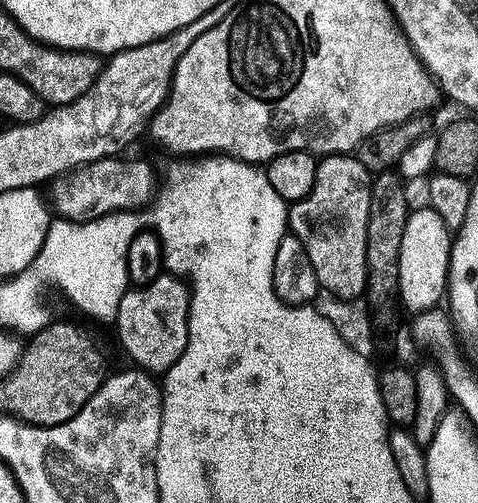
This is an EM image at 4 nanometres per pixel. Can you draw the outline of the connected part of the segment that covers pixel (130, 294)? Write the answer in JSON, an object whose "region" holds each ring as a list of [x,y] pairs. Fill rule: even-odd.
{"region":[[[164,273],[152,285],[147,287],[134,287],[127,290],[120,301],[120,309],[116,312],[116,328],[118,339],[126,350],[126,355],[131,359],[135,368],[149,371],[155,377],[162,377],[169,373],[184,357],[184,349],[188,349],[190,336],[190,289],[187,280],[179,279],[177,275]]]}

